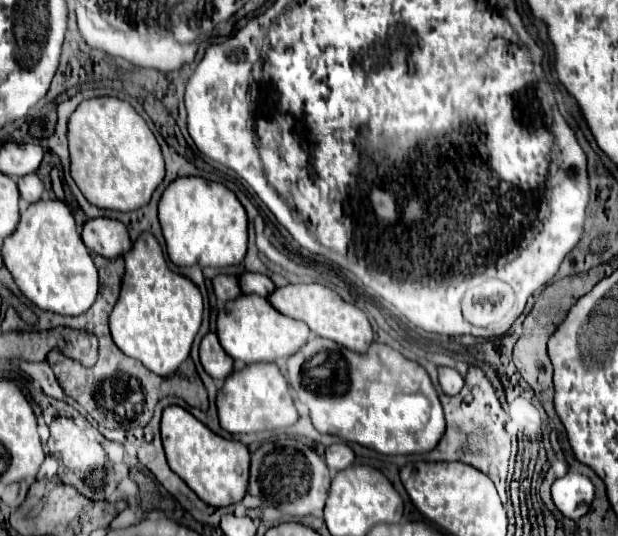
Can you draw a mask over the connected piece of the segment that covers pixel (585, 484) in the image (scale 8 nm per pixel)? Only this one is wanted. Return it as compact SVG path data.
M569 471L565 477L557 479L551 487L551 497L555 507L569 519L581 519L593 501L595 487L593 483L575 471Z

